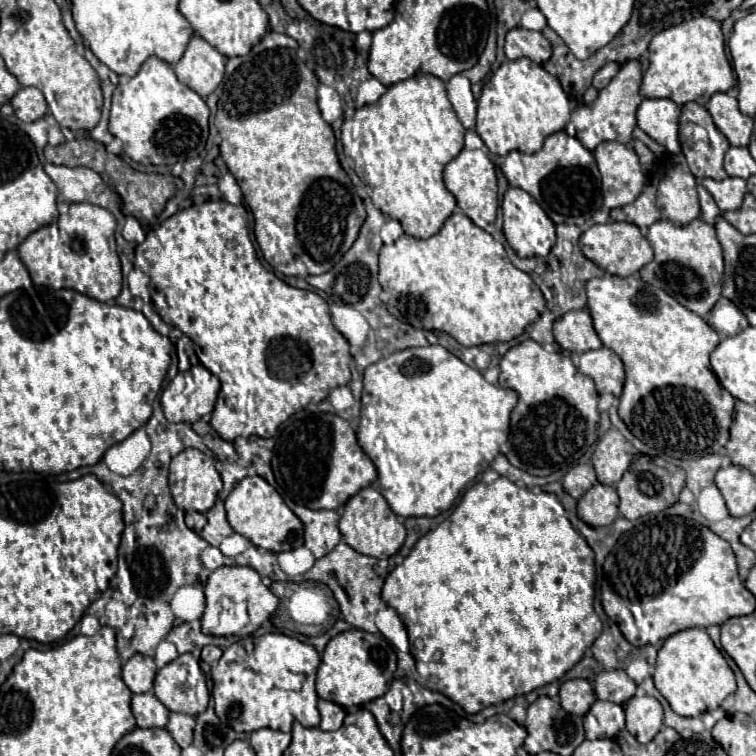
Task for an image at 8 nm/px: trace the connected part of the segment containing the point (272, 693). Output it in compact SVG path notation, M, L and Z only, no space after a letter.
M266 633L262 637L248 635L240 641L232 643L224 651L220 661L212 665L212 681L214 681L212 698L218 719L224 725L228 723L234 731L244 731L244 733L252 733L262 727L290 731L294 721L302 723L304 727L318 727L320 713L316 707L318 695L314 689L318 665L320 665L320 653L312 645L302 643L302 641L282 635L282 633Z

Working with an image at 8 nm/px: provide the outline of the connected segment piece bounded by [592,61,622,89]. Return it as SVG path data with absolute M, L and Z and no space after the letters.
M610 61L610 63L606 63L596 75L594 75L594 87L596 89L602 89L602 87L606 87L608 83L610 83L610 79L618 73L618 69L620 69L622 65L620 63L616 63L616 61Z

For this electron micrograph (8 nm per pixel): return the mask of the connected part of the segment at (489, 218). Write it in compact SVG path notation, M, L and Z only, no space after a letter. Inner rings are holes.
M462 149L456 159L452 159L446 169L444 169L444 183L448 191L456 197L458 207L478 225L478 227L488 227L496 221L496 211L498 211L498 187L496 187L496 173L494 173L494 163L490 161L488 153L484 149L468 151Z

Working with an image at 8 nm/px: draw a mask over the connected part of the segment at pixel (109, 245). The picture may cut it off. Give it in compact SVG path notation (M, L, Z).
M70 203L68 213L60 215L57 222L28 235L18 245L18 255L34 285L46 285L57 290L72 289L96 301L112 301L122 289L114 231L116 219L108 209L92 203Z

